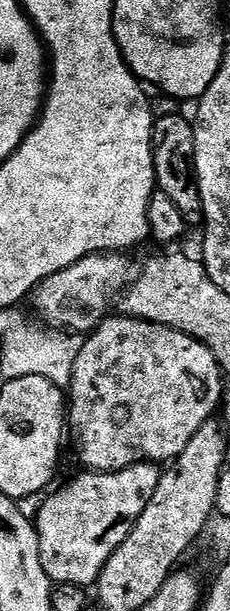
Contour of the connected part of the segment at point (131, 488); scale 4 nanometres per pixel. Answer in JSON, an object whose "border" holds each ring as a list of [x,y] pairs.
{"border":[[[153,463],[132,465],[114,473],[81,471],[70,485],[63,486],[58,493],[50,492],[37,517],[35,513],[39,559],[49,580],[58,585],[92,586],[107,559],[131,535],[131,527],[135,527],[139,515],[151,503],[161,475],[162,470]]]}

